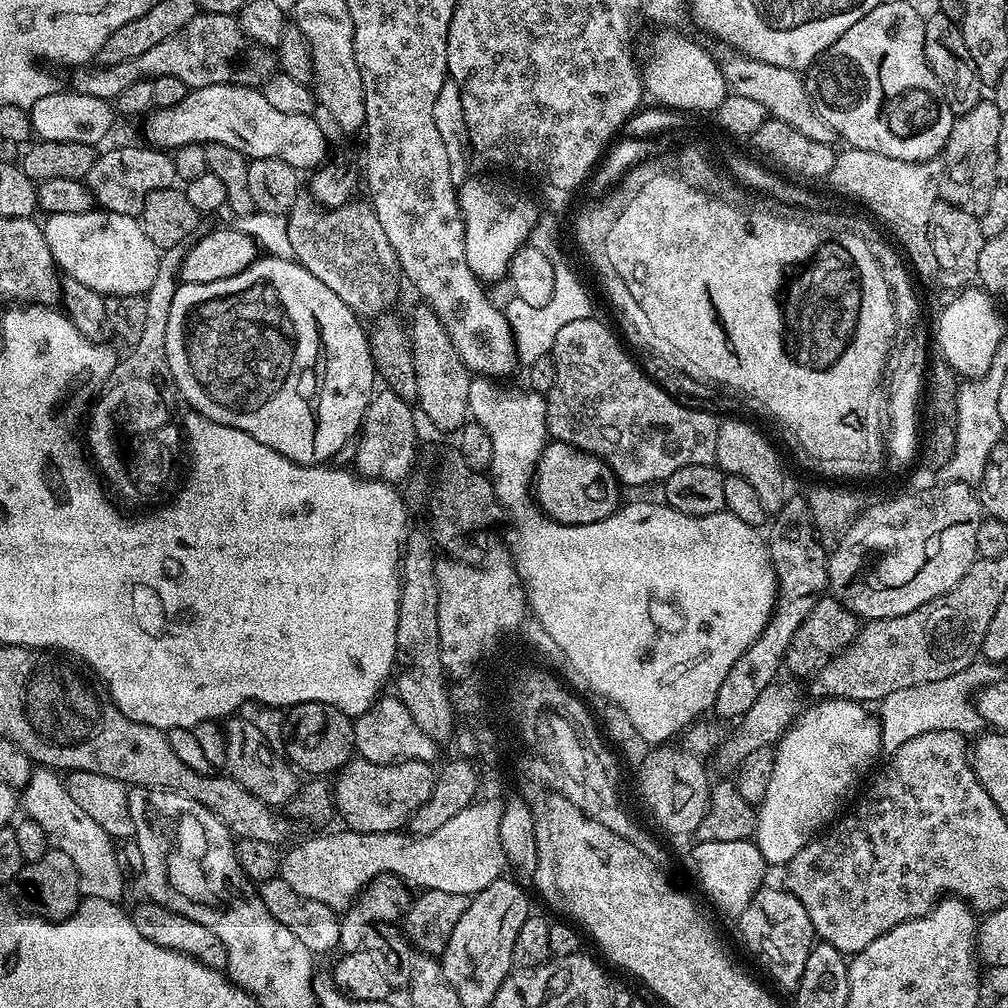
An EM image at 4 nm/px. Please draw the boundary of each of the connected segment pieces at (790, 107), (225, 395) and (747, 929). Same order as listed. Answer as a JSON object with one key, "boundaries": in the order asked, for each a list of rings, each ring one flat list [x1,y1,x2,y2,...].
{"boundaries":[[[735,50,725,53,724,57,719,57,718,63,724,72,724,81,735,95,754,98,754,102,761,103,771,119,787,122,788,125,794,126,794,130,806,134,806,138,827,144,832,144,837,139,836,131,826,122,822,122,822,118,814,110,804,85,804,76,797,69,770,66]],[[264,254,257,259,254,265,255,272,256,281,249,288,244,288,241,292,228,292,225,296,224,284,180,284,177,287,166,322,164,343,171,383,176,383,177,390,184,395,187,407,191,411,200,412,216,424,225,424,250,434,267,448,273,448,275,452,296,464,327,465,331,461,328,459,338,455,347,446,348,439,361,431,364,415,377,387,375,384,378,384,378,373,372,361,372,350,368,347,366,328,360,325,363,323,356,313,350,310,350,306,346,306,346,302,342,302,342,298,338,298,338,294,330,290,330,286,318,282,318,278,314,278,314,274,310,274,310,270,296,263,295,259,283,260,277,256]],[[765,886,754,894,750,906,742,910,738,918,740,936,748,947,748,952,788,990,795,989,802,978,802,970,806,970,806,954,810,954,814,943,814,933,810,914,806,914,806,906,798,902,798,898,783,887]]]}

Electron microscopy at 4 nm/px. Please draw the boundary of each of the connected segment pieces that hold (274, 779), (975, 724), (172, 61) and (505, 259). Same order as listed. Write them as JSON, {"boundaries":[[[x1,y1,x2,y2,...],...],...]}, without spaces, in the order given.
{"boundaries":[[[232,718,223,725,223,730,224,741,228,744,226,750,227,775,238,781,246,790,250,790,250,794,254,794,254,798,258,798,264,804,269,806,288,804,290,798,294,798,298,787,297,769,273,745,268,744,266,738,258,732,253,723]],[[984,658,977,659,960,673,938,681,935,684,922,684,915,688,895,690,879,701,878,719,880,722,880,747,885,753,898,751,910,738,934,730,954,730,965,734,976,734,981,731,982,721,976,712,973,700,974,693,1001,679,1001,665,991,663]],[[201,11,178,34,170,34,158,42,158,46,138,54,130,62,120,62,109,66,80,66,72,76,71,87,80,95,116,101,122,94,139,80,152,80,157,76,178,78,189,90,202,86,222,86,240,84,243,88,263,85,277,71,277,57,269,49,256,44,242,30,235,15,214,14]],[[465,179,459,185,458,199,460,213,464,216,464,245,470,270,481,282,503,281,514,254,529,243,529,232,534,230,536,220,542,215,542,208,526,193,508,184,499,184,496,180]]]}

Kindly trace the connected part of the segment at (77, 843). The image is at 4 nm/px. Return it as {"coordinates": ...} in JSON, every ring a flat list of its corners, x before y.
{"coordinates":[[43,766,33,771,22,790,22,812,27,819,40,823,42,830,48,833,51,847,70,854,70,859,78,870,81,897,123,901,124,872,120,869,122,860,118,848,115,848,117,845,113,837,108,836,106,830,102,830,102,826,98,826,98,822,94,822,94,818,90,818,90,814,86,814,86,810,78,806,78,802,74,802,74,798,70,798,59,771]]}

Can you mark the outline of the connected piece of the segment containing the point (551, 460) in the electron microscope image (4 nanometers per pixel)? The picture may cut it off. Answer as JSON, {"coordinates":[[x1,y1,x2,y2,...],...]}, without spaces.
{"coordinates":[[552,440,534,461,534,500,545,516,560,524,593,524,610,518,621,507,622,485,610,466,597,456]]}

